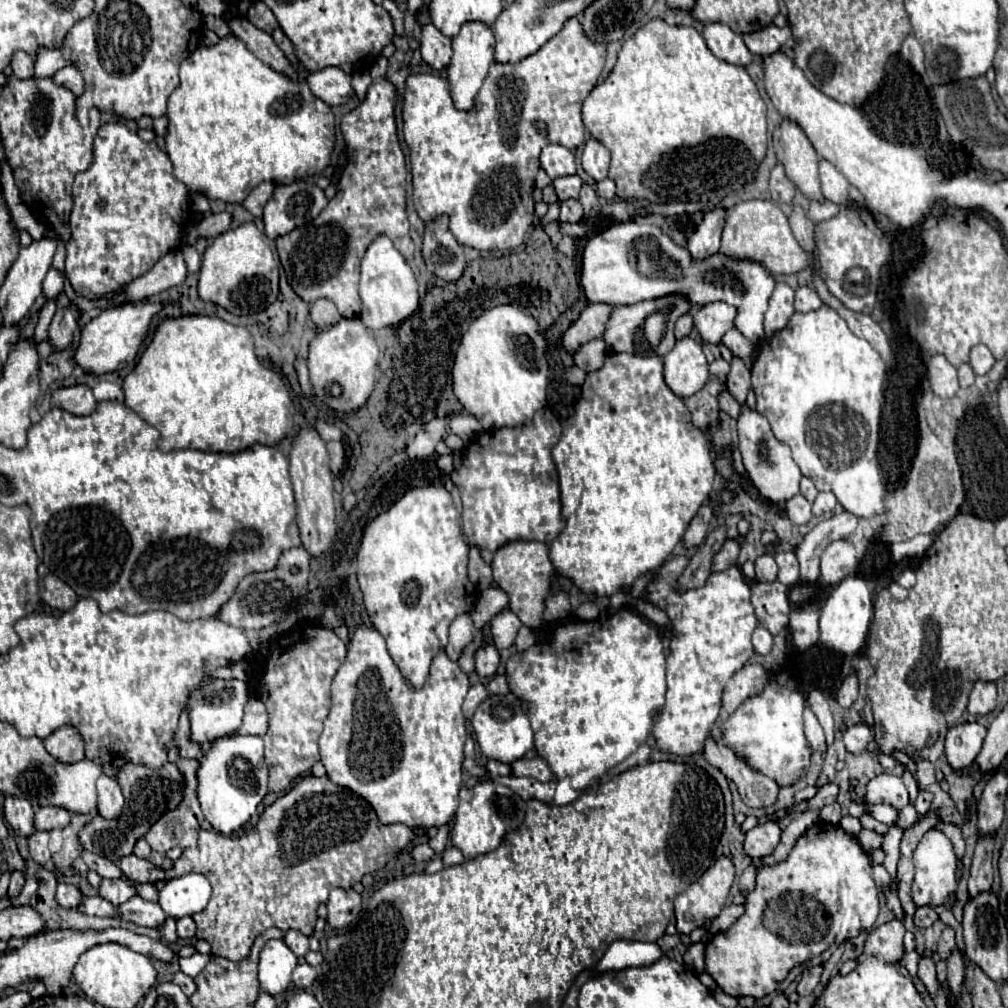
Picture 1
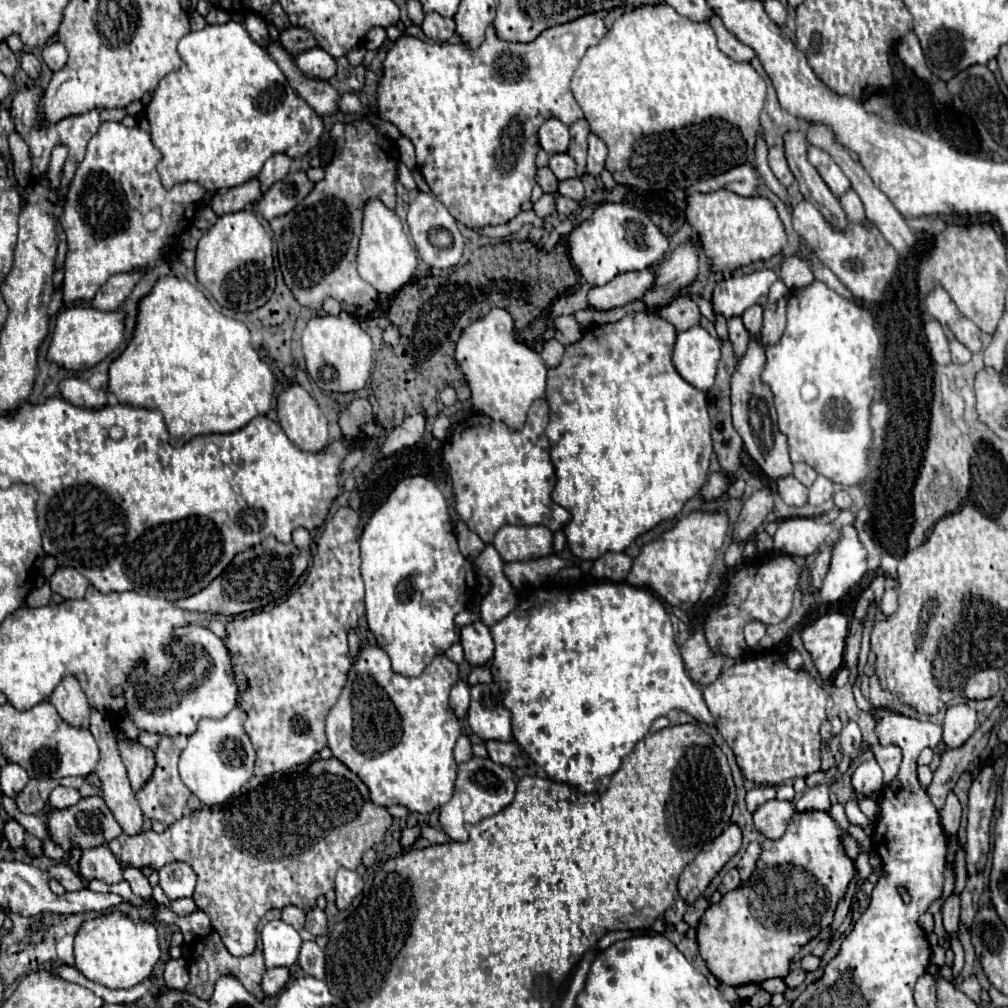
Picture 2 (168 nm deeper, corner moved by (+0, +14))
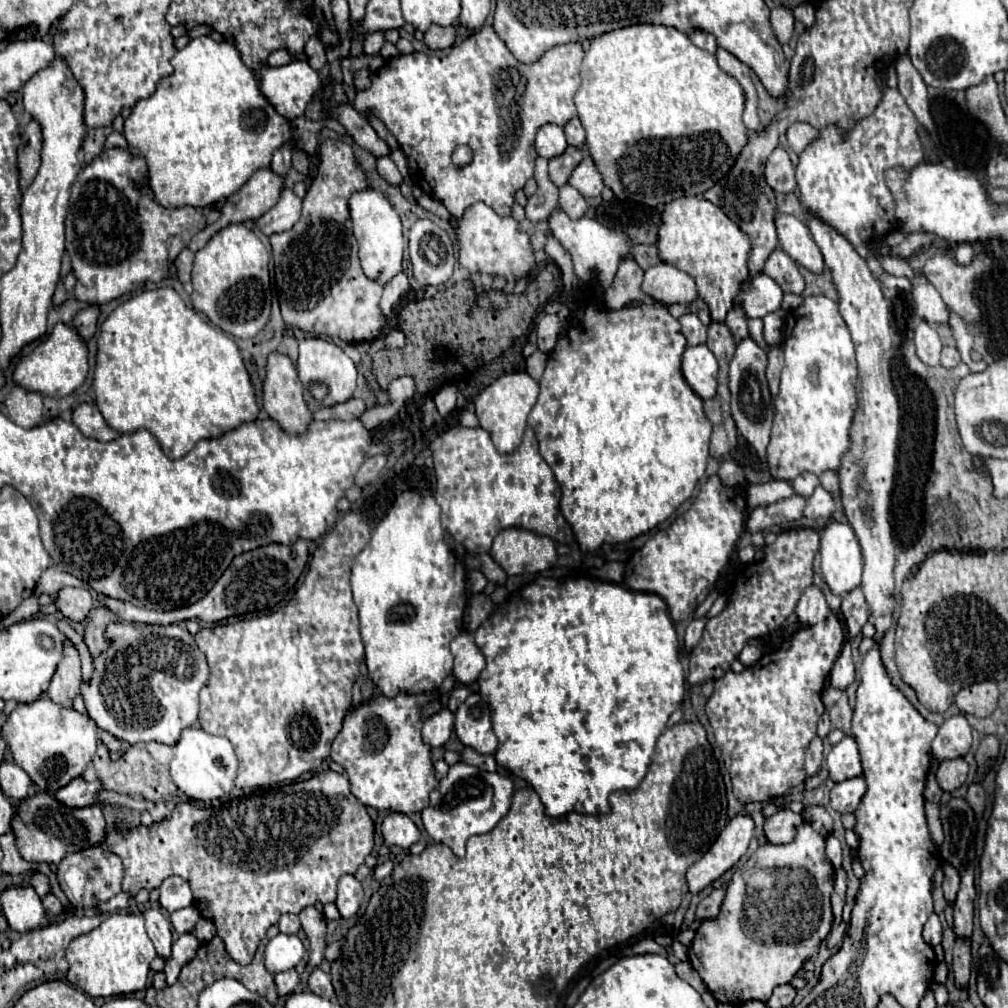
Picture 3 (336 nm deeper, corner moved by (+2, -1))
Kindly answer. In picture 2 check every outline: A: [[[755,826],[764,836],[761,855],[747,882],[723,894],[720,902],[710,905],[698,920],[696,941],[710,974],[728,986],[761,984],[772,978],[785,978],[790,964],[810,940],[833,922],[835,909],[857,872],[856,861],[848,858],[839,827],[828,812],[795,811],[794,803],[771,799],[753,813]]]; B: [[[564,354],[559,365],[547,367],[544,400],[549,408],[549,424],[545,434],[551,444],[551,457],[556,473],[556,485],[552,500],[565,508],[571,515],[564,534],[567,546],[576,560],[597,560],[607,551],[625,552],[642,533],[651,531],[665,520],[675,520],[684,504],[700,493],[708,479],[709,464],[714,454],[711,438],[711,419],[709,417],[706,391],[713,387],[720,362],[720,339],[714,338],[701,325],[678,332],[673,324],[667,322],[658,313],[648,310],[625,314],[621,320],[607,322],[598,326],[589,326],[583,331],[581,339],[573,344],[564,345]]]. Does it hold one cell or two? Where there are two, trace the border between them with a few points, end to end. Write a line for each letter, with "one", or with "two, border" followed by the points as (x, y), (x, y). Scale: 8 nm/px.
A: two, border (796, 811), (780, 837), (774, 839), (764, 837)
B: two, border (678, 332), (671, 354), (672, 363), (676, 371), (685, 380), (705, 392)

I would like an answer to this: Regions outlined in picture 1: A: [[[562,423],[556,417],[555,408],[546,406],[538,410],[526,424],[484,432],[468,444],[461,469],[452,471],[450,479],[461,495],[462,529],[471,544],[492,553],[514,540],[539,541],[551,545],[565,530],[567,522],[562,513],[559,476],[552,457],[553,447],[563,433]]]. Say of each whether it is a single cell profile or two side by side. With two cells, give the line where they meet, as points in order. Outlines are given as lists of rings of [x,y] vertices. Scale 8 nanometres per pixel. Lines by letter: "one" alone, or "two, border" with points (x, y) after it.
A: one

